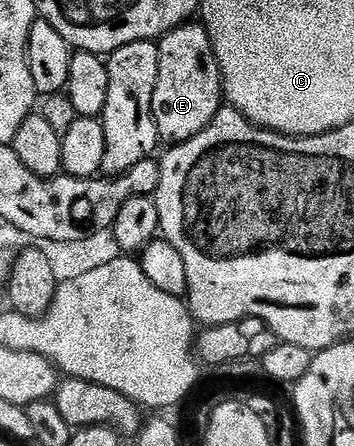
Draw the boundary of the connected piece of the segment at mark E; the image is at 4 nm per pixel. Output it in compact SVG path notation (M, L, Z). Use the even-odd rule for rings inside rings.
M188 22L175 28L158 41L159 69L157 86L153 90L153 118L157 122L159 139L182 142L201 134L209 122L224 107L223 79L219 63L213 54L213 42L207 29L199 22Z

